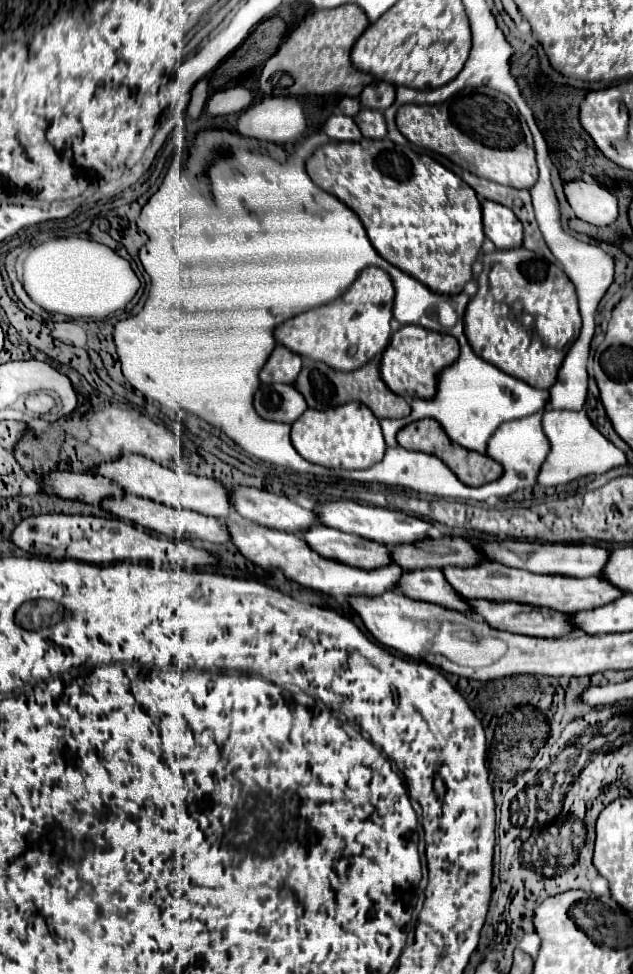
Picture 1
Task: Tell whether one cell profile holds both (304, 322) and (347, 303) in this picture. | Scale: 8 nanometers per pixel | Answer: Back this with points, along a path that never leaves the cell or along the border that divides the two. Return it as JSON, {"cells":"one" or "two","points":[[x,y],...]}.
{"cells":"one","points":[[325,312]]}

